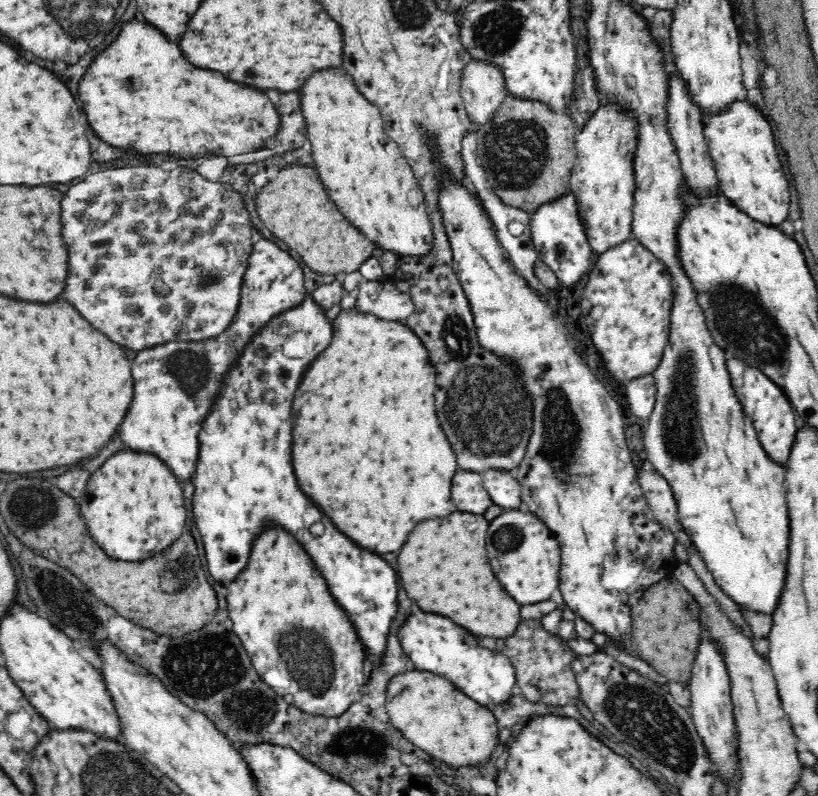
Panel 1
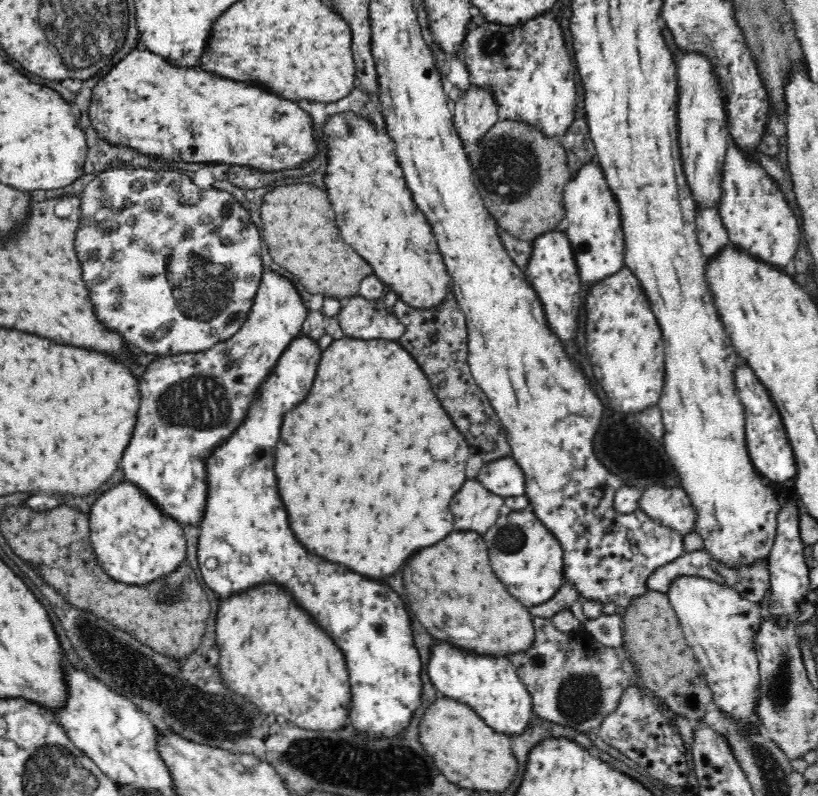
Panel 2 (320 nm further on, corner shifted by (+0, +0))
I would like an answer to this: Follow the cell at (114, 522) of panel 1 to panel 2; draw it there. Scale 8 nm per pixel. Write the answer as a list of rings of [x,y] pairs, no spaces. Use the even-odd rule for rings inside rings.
[[[124,478],[102,492],[89,508],[89,539],[100,566],[113,579],[147,583],[185,562],[183,525],[164,512],[142,487]]]

